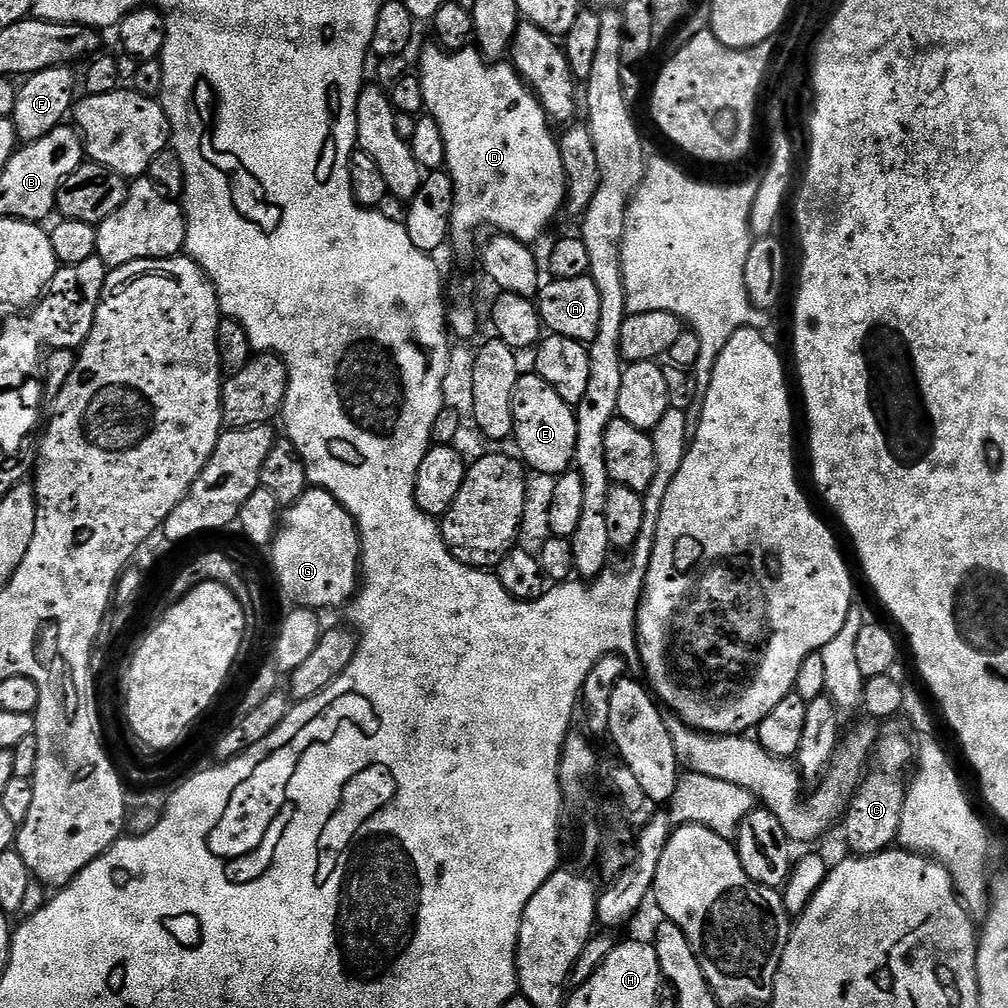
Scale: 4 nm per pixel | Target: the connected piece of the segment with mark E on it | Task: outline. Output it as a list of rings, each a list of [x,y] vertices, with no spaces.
[[[535,374],[521,375],[514,390],[512,413],[512,436],[514,441],[516,440],[517,448],[515,451],[531,471],[533,468],[544,476],[555,478],[573,467],[576,459],[576,413],[573,405],[558,398],[554,386],[550,386],[542,377]]]

